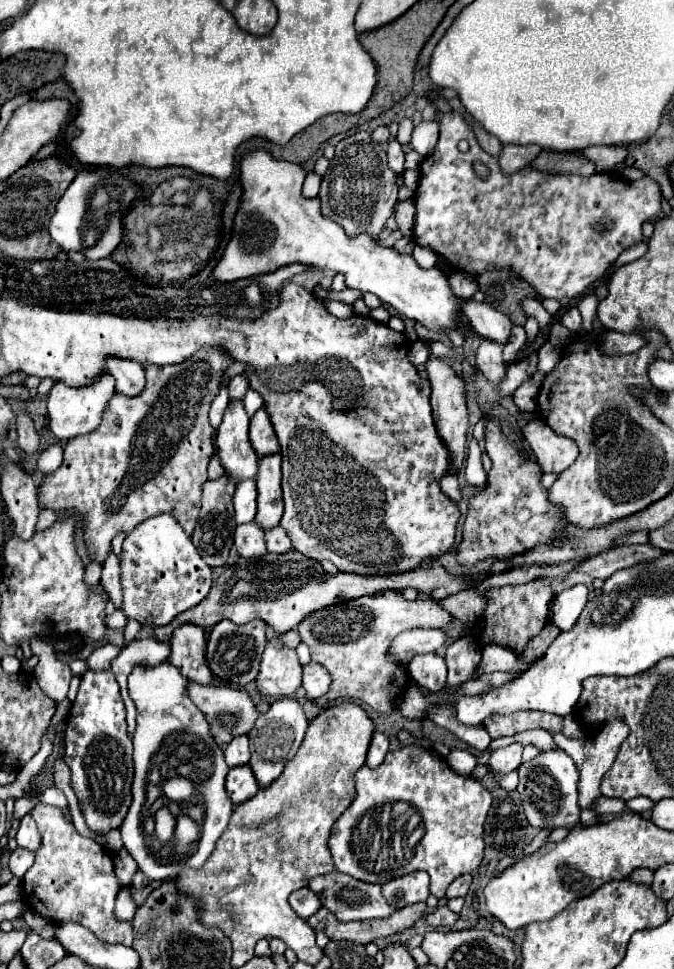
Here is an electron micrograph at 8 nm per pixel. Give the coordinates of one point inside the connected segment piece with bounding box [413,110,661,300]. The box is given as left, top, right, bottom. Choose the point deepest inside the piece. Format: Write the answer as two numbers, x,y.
560,232

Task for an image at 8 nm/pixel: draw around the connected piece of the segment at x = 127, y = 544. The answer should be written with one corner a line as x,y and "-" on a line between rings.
161,514
139,524
125,538
121,554
121,584
121,610
127,618
135,618
143,626
165,626
181,612
197,606
209,594
213,574
177,520
169,514

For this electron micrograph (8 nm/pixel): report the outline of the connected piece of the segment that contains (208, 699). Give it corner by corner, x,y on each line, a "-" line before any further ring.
189,682
187,686
187,696
193,700
193,704
205,714
207,722
209,722
209,728
211,728
211,736
217,740
219,746
225,746
229,744
233,738
241,736
241,734
247,734
259,712
253,704
253,700
249,698
249,694
245,690
239,690
239,688
227,688
227,686
199,686
195,682

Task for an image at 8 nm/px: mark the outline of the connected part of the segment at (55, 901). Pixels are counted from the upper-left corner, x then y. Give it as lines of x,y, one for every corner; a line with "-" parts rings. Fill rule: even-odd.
39,804
31,812
41,832
41,848
35,852
33,868
23,876
23,900
41,916
49,920
77,920
81,926
95,932
95,936
109,944
131,946
131,922
119,922
113,916
117,898
117,880
113,858
91,838
77,834
75,826
63,818
55,806

